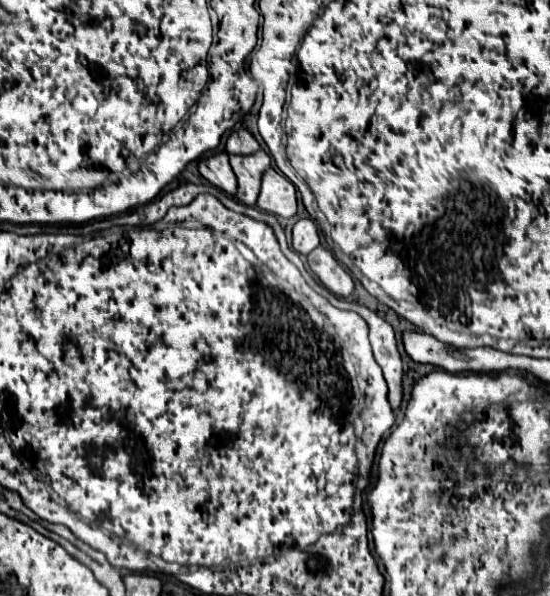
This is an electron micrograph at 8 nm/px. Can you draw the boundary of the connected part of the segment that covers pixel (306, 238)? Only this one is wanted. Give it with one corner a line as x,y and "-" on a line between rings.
299,219
295,223
291,245
299,255
309,255
315,247
319,247
319,231
313,219

